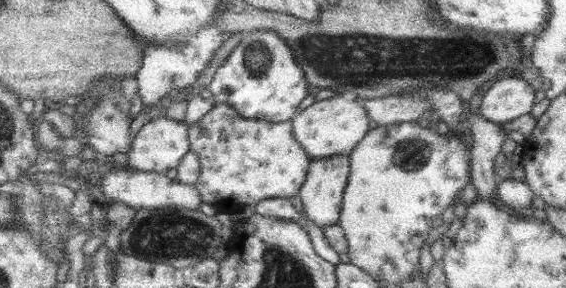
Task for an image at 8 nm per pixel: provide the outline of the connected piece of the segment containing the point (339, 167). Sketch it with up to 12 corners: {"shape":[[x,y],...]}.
{"shape":[[351,155],[312,160],[304,211],[341,224]]}

